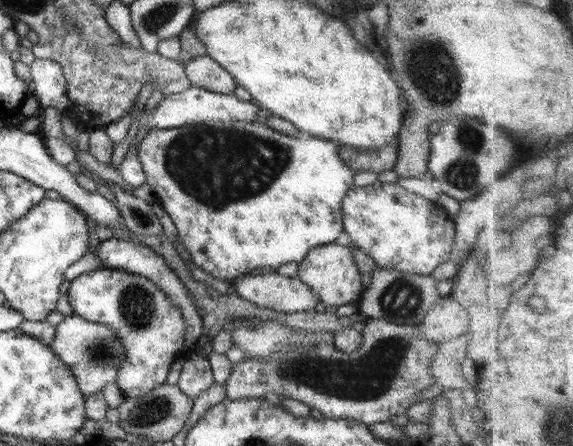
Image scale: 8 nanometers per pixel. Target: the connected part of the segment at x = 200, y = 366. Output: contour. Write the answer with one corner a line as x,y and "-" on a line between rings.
194,353
182,362
181,374
176,384
187,396
194,399
214,383
210,362
201,354

